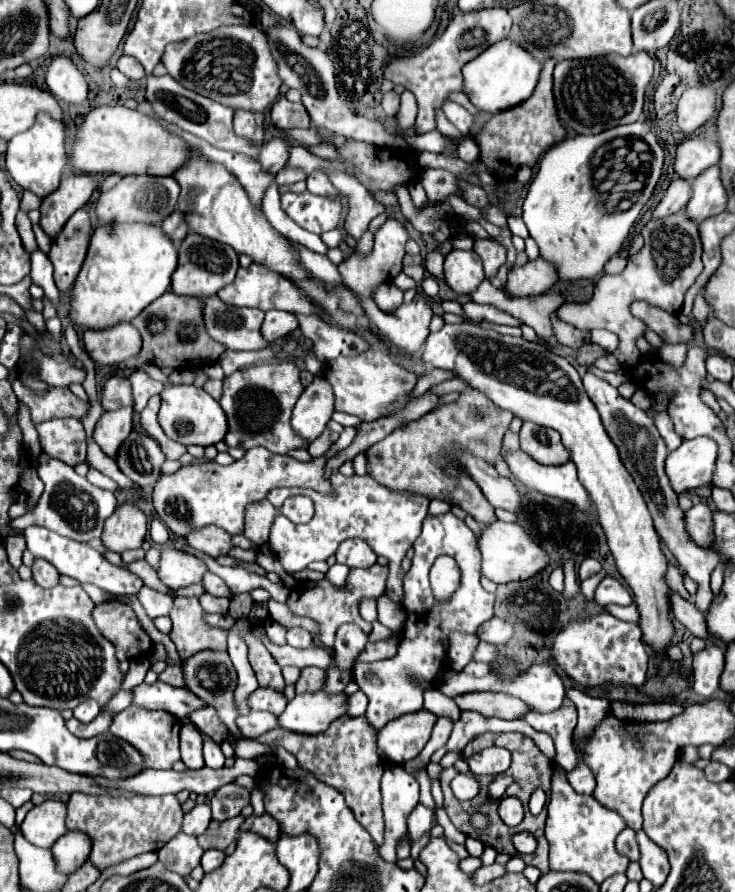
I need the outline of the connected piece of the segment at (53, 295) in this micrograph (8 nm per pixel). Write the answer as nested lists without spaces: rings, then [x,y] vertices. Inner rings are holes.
[[[40,250],[32,252],[32,282],[44,288],[44,294],[56,304],[58,302],[58,288],[52,278],[52,264],[48,256]]]

